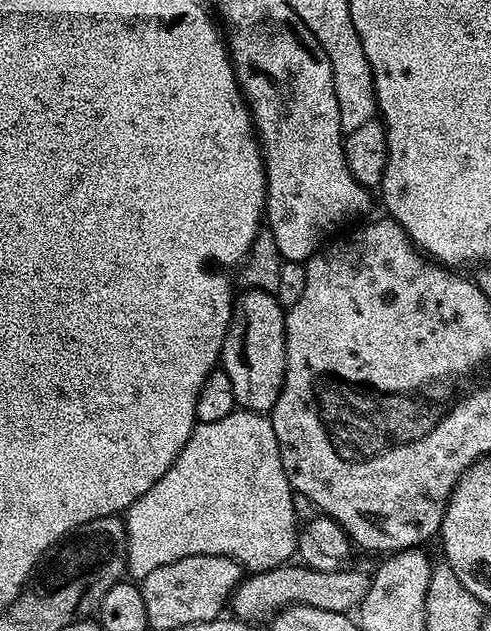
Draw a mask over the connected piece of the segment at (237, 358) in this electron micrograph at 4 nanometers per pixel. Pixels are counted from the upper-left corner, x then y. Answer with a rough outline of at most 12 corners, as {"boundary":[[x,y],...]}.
{"boundary":[[234,302],[220,367],[237,408],[269,414],[286,378],[286,310]]}

